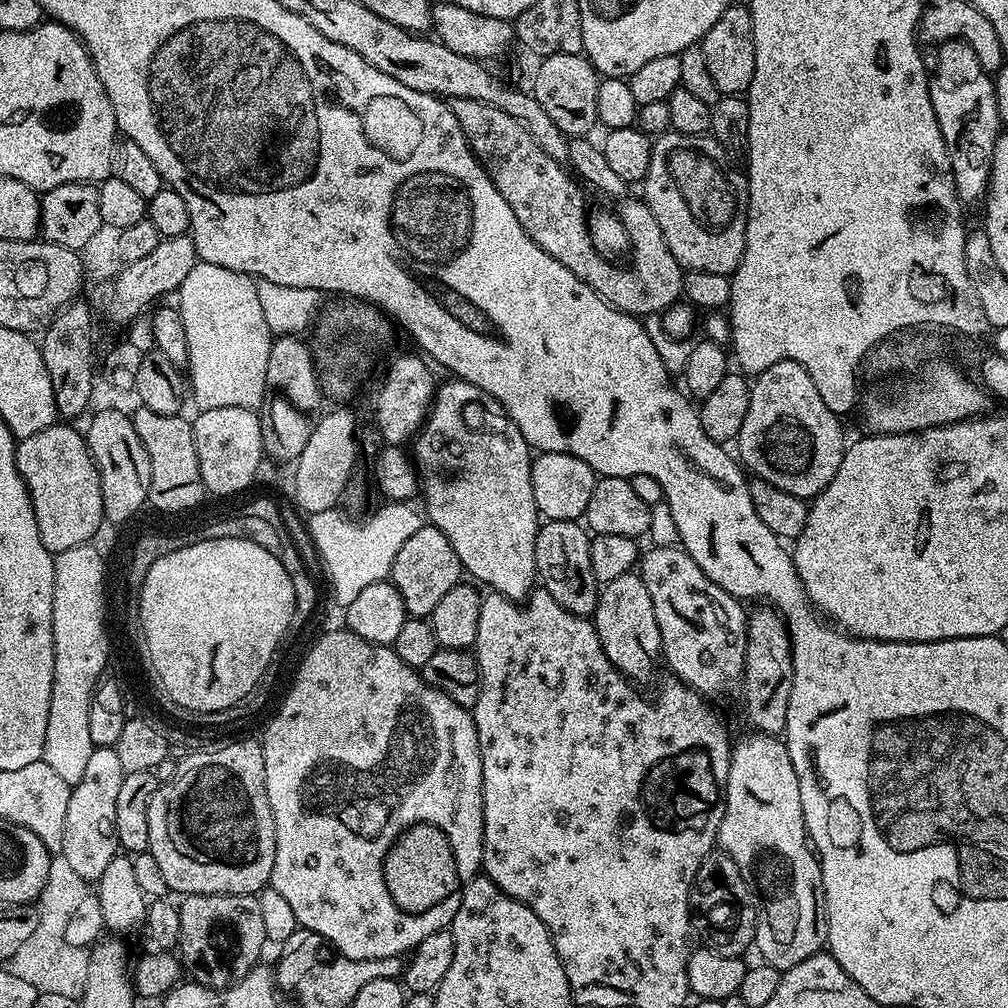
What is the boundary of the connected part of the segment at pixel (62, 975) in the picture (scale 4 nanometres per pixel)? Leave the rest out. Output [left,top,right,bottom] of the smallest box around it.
[8,854,89,999]

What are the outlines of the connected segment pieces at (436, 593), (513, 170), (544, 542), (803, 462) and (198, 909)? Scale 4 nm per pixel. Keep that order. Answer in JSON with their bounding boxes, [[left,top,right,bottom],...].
[[390,522,462,617],[450,98,685,318],[534,520,598,618],[734,360,846,501],[178,894,266,988]]

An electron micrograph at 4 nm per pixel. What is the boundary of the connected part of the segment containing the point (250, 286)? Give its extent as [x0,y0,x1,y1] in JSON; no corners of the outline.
[178,262,274,410]

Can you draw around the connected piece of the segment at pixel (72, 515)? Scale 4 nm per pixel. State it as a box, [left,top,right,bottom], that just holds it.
[16,422,105,553]

